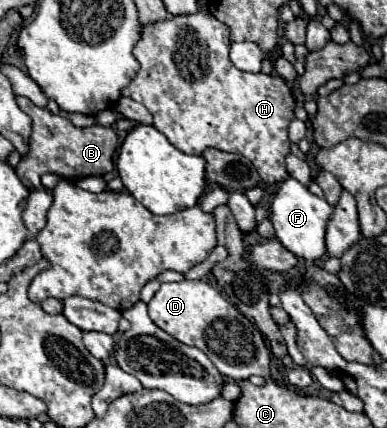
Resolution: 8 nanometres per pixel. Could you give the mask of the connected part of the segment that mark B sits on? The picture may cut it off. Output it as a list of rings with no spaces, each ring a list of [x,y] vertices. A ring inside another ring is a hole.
[[[16,97],[20,109],[32,117],[32,135],[28,155],[16,165],[16,175],[28,189],[42,189],[40,177],[44,173],[56,173],[66,179],[82,179],[90,175],[104,175],[114,169],[112,155],[118,147],[118,135],[112,127],[92,125],[92,127],[74,127],[70,119],[54,115],[48,107],[36,107],[26,97]]]

